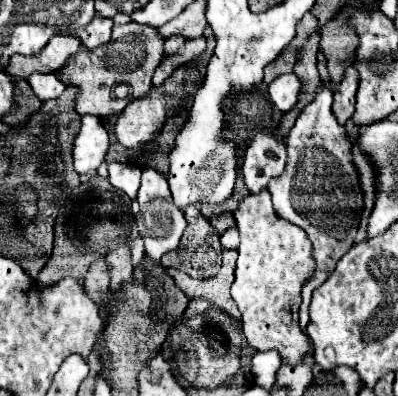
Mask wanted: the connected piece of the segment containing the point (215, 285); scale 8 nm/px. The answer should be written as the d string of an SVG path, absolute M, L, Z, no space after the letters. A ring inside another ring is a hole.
M224 251L222 253L222 269L218 275L210 279L192 279L180 269L168 267L166 273L176 281L178 289L188 297L188 299L204 299L210 305L220 307L228 315L239 319L241 313L236 307L236 303L230 297L230 285L234 281L234 267L236 267L236 253L234 251Z

